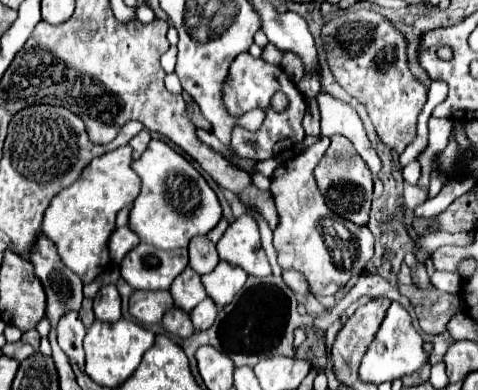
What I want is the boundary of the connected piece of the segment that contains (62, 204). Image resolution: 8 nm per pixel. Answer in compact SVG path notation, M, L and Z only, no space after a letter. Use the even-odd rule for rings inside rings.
M125 145L93 159L71 187L51 199L41 231L55 243L65 267L79 275L85 285L109 265L107 243L115 229L115 215L135 201L139 187L141 181L131 169L131 147Z

